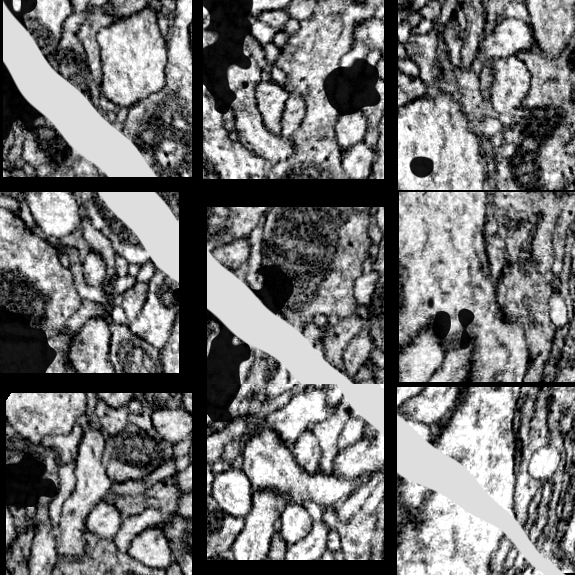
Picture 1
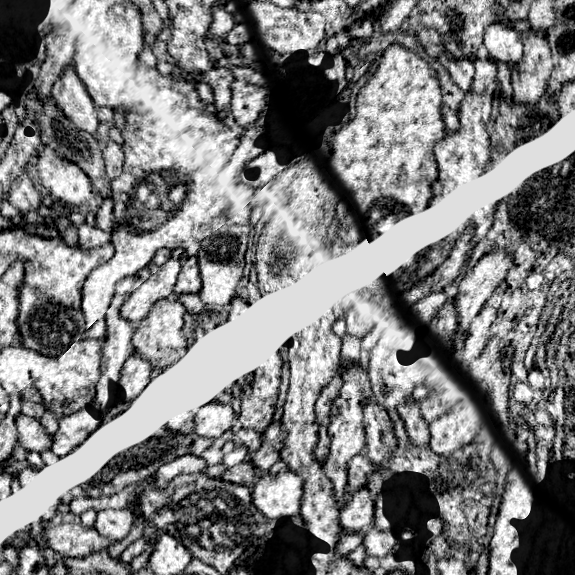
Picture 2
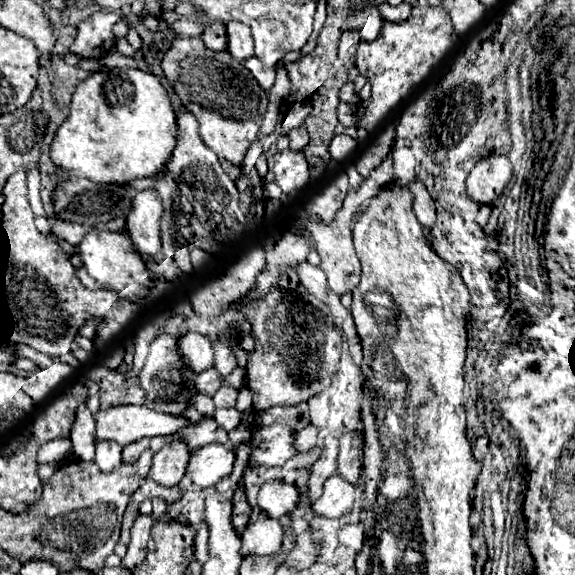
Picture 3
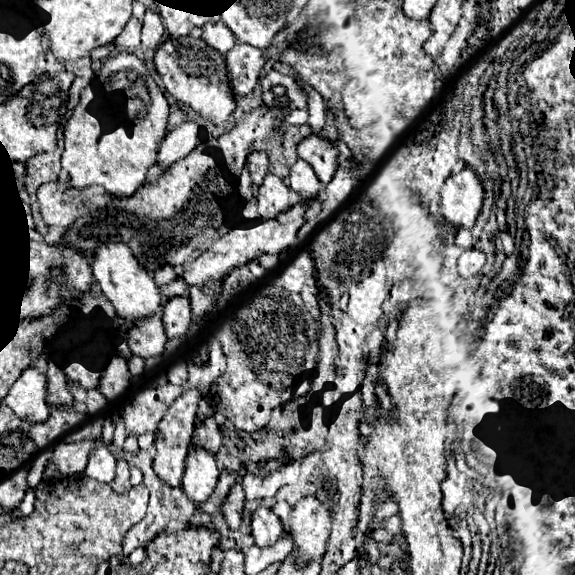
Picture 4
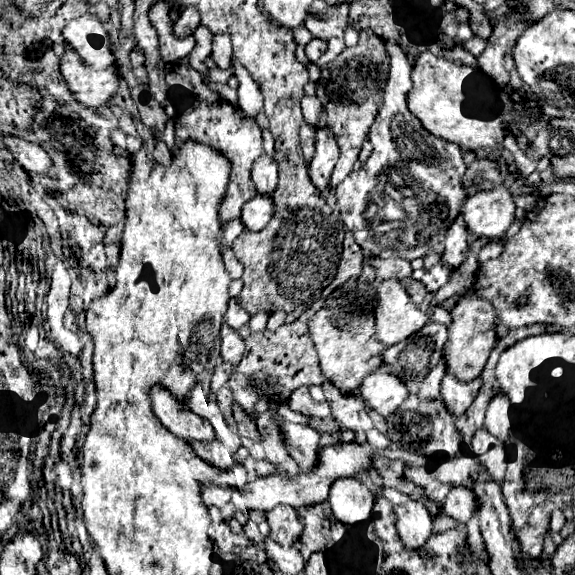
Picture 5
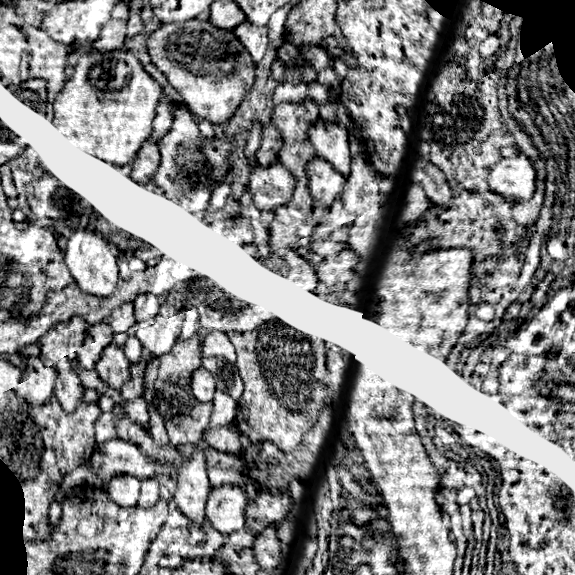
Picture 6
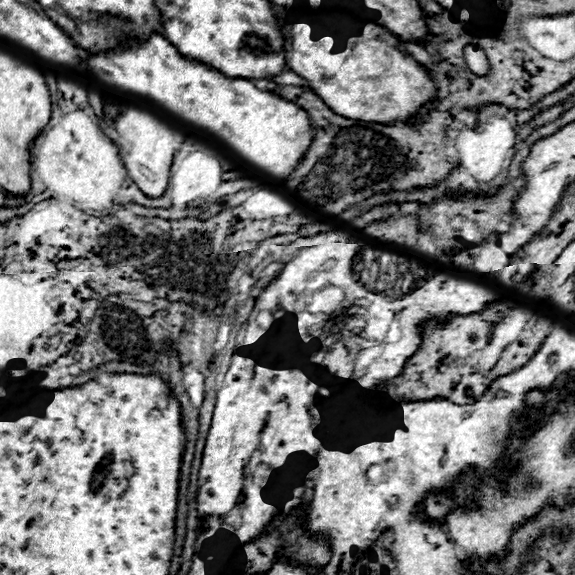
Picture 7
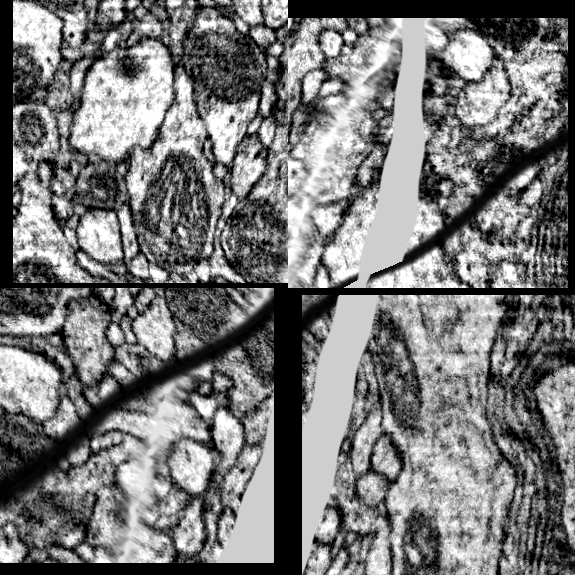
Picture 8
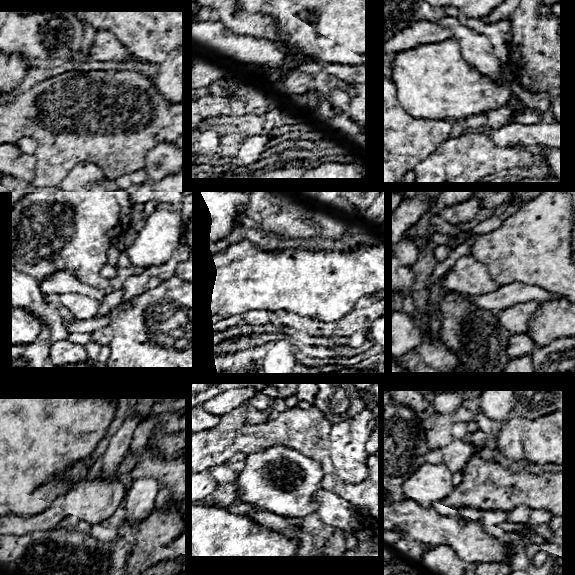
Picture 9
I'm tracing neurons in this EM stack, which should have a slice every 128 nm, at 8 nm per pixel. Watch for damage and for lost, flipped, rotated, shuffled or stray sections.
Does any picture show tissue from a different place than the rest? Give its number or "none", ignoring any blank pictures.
7

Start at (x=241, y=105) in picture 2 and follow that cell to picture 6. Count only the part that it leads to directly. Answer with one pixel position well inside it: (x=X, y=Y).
(x=271, y=186)

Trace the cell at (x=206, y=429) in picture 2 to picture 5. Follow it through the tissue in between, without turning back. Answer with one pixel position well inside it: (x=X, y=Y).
(x=384, y=393)

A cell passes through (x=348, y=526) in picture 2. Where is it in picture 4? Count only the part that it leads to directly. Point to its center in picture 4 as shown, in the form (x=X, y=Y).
(x=267, y=527)

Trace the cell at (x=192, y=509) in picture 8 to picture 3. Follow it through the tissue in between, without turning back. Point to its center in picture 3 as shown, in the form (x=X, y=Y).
(x=201, y=544)

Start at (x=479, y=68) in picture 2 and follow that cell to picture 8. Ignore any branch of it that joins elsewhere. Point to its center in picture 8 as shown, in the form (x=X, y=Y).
(x=480, y=101)

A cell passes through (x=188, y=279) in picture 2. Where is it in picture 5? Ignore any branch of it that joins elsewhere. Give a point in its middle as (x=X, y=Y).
(x=416, y=291)

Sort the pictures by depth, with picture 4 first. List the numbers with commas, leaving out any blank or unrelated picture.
4, 6, 3, 8, 5, 1, 9, 2

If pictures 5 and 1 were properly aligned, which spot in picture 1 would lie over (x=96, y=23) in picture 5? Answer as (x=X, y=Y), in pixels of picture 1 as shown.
(x=486, y=13)

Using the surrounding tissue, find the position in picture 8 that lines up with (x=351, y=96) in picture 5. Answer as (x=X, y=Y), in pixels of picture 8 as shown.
(x=230, y=87)

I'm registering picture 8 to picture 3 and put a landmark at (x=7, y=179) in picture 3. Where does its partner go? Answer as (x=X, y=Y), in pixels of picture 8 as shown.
(x=19, y=165)

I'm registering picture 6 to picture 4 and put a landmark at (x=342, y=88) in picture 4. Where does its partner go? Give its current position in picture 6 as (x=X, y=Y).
(x=338, y=52)

